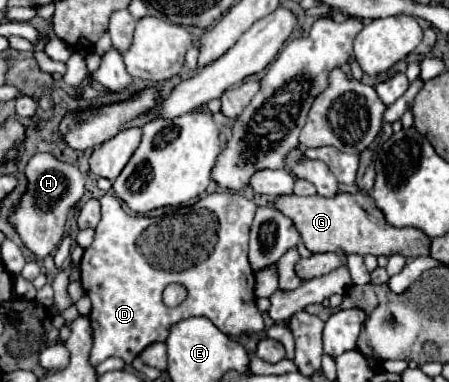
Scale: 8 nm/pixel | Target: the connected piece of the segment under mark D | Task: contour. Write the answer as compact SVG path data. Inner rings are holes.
M217 192L161 218L129 216L123 212L119 198L111 194L105 194L99 202L101 222L95 228L95 238L79 264L81 284L93 302L93 310L89 314L93 328L91 366L97 366L109 356L123 358L125 364L131 364L133 358L139 356L149 344L165 342L169 336L169 326L193 316L209 318L227 336L239 336L243 332L255 334L265 328L263 316L255 306L255 272L247 260L249 230L257 208L251 200L235 192ZM173 282L185 286L187 298L179 306L167 308L161 294L165 286Z

